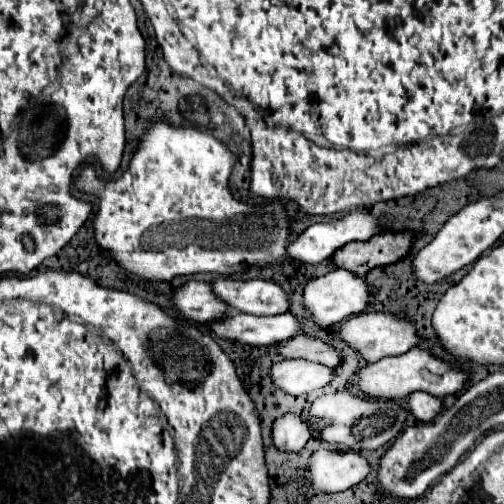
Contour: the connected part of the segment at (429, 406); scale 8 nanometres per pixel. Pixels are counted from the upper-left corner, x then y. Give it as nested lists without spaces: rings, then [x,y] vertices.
[[[412,392],[408,398],[406,398],[406,408],[408,412],[416,418],[416,420],[422,420],[422,422],[432,422],[440,410],[442,410],[442,400],[440,398],[434,398],[426,392]]]

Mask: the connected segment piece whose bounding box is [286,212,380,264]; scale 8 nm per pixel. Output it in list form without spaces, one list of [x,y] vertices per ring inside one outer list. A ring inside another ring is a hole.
[[[350,212],[342,220],[332,220],[332,222],[326,222],[326,224],[314,224],[314,226],[306,228],[302,234],[298,234],[286,246],[286,256],[296,260],[296,262],[302,262],[302,264],[320,264],[322,260],[330,258],[332,252],[342,248],[344,244],[358,242],[358,240],[370,240],[378,232],[380,232],[380,226],[370,214],[366,214],[366,212]]]

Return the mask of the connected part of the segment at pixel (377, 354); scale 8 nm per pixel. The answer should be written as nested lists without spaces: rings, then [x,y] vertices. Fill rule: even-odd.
[[[364,312],[358,316],[352,316],[340,324],[340,328],[334,332],[336,340],[352,348],[358,356],[366,360],[366,364],[374,364],[386,356],[398,356],[408,352],[416,346],[418,336],[414,330],[414,324],[408,318],[398,318],[396,314],[386,312]]]

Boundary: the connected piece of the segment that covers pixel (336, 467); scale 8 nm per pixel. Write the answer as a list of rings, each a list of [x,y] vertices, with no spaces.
[[[322,448],[322,450],[316,450],[310,456],[310,462],[308,462],[308,474],[310,474],[310,480],[312,480],[312,488],[318,490],[318,492],[348,490],[354,484],[358,484],[360,480],[364,480],[368,476],[368,472],[370,472],[368,462],[356,452],[338,452],[338,450]]]

